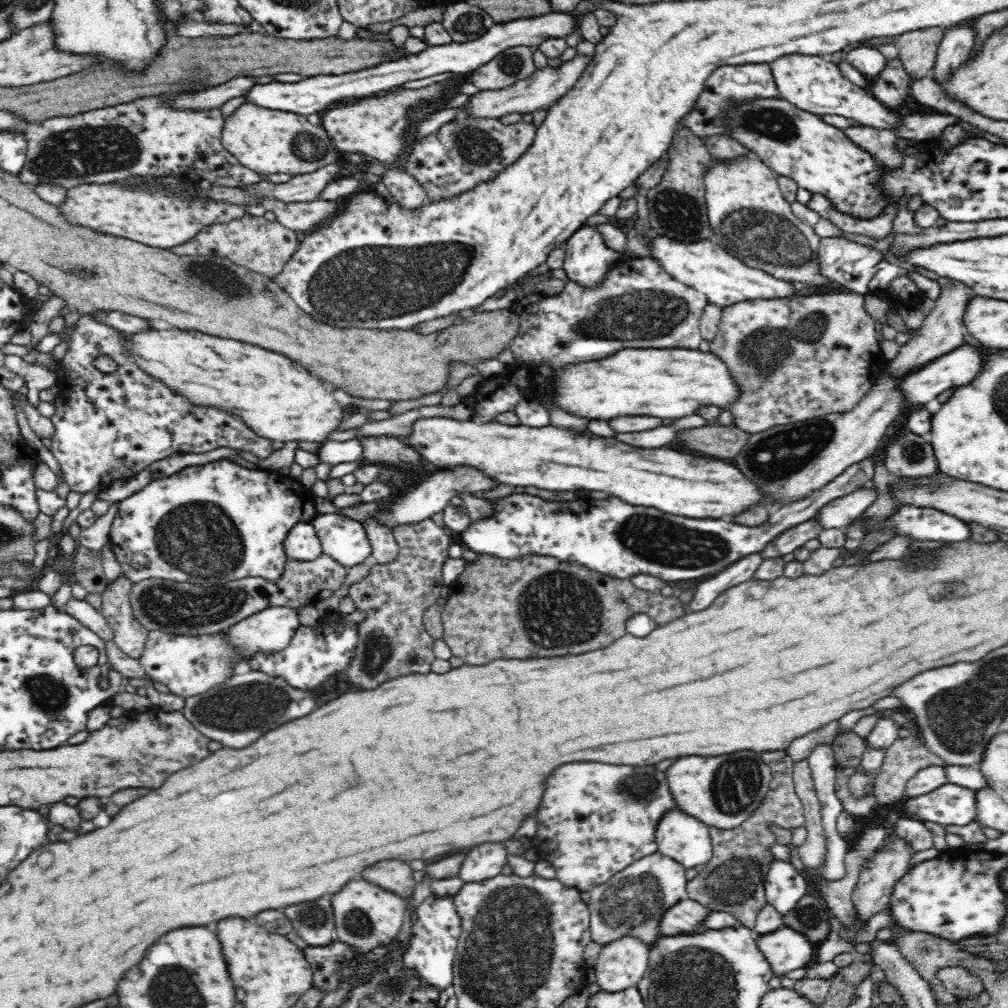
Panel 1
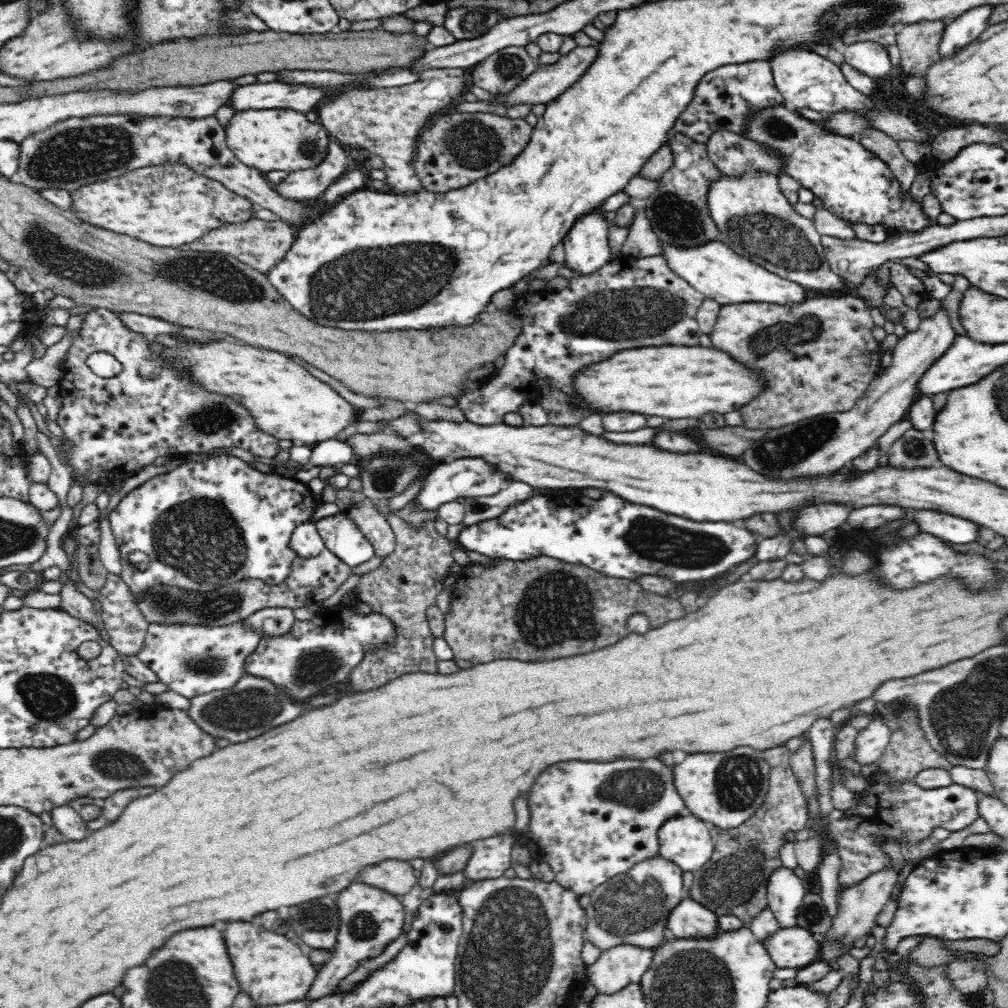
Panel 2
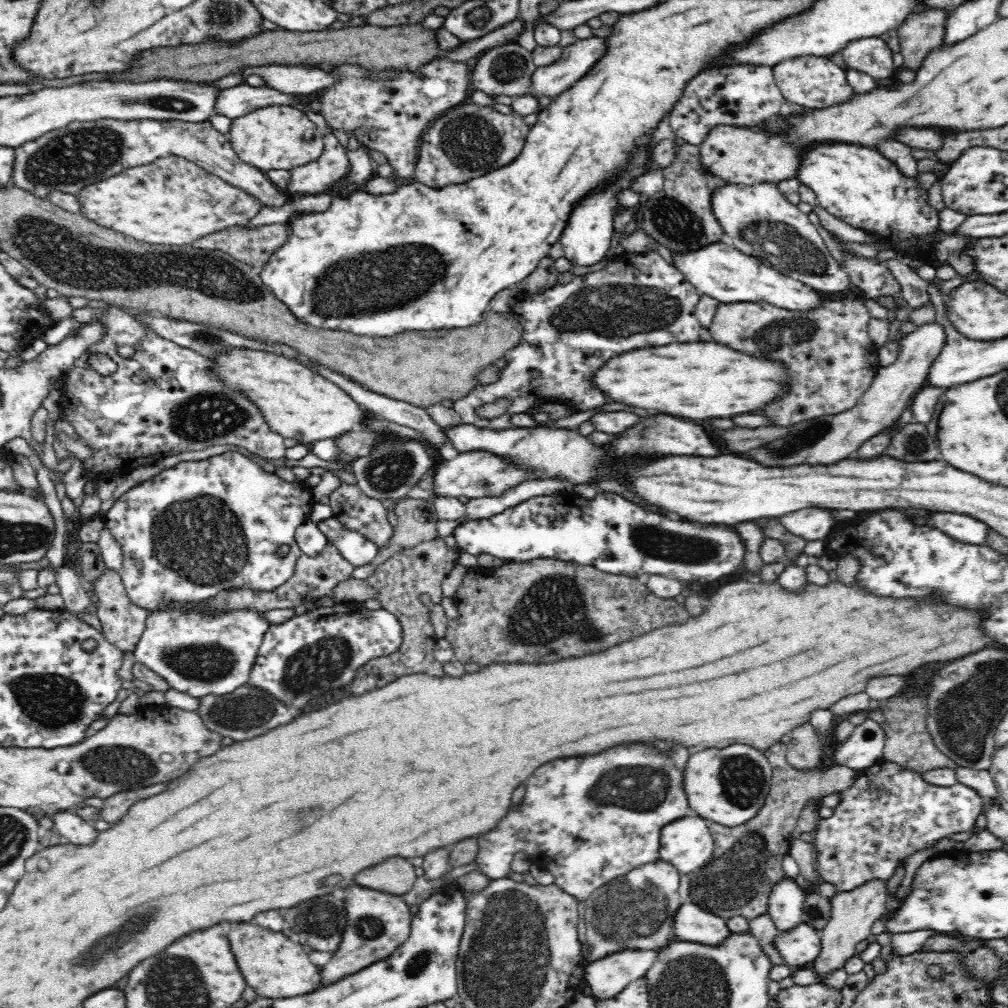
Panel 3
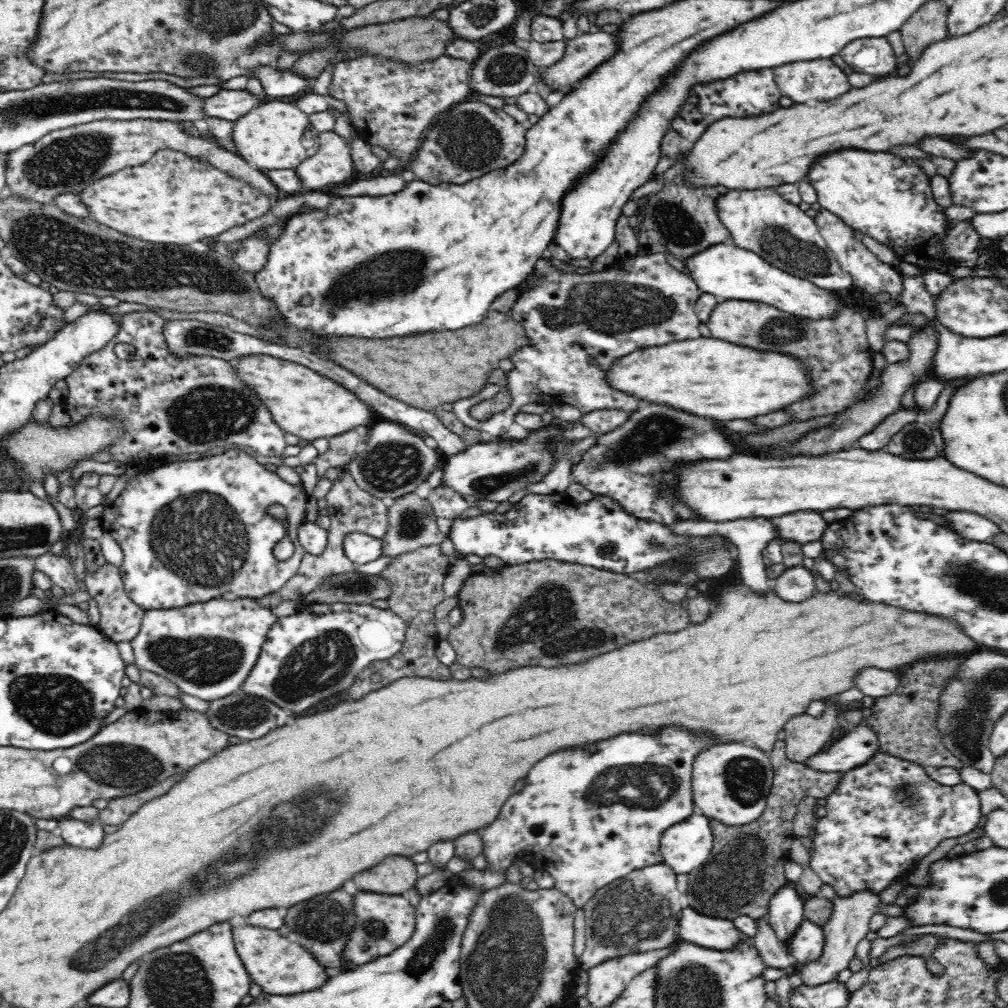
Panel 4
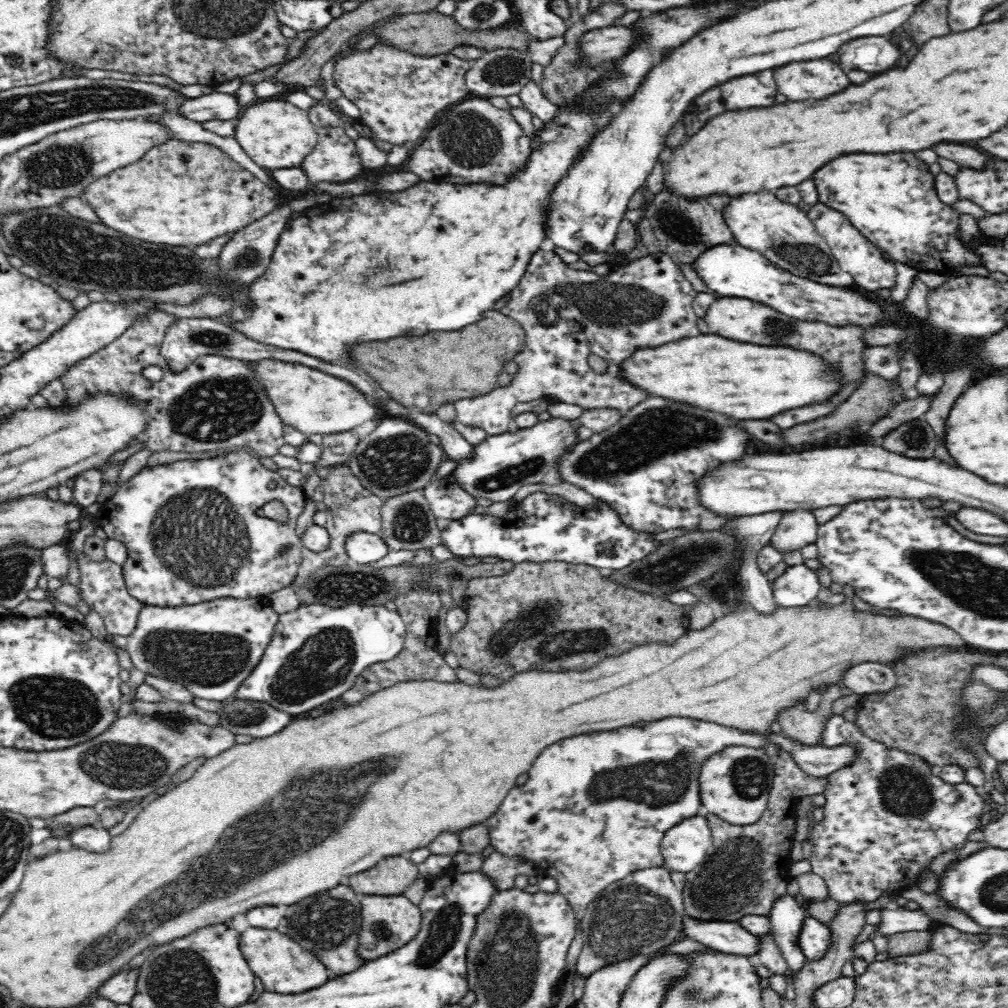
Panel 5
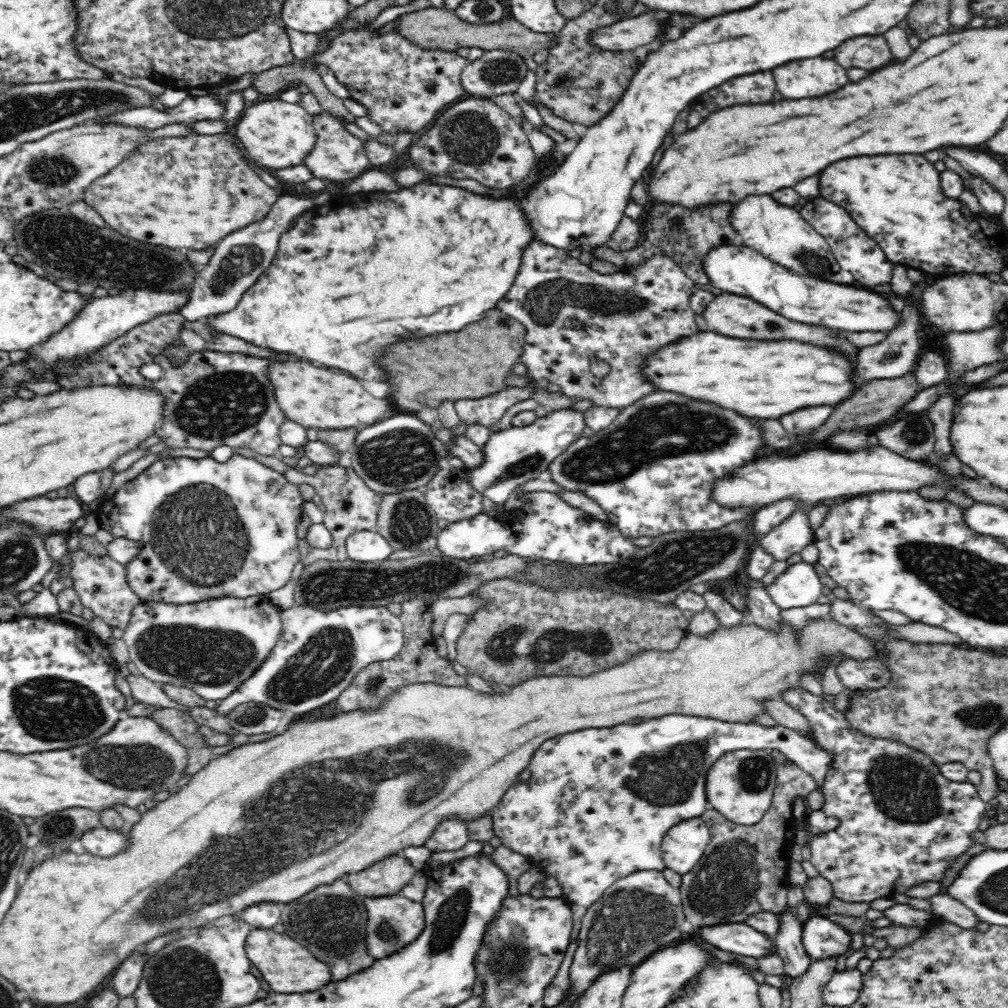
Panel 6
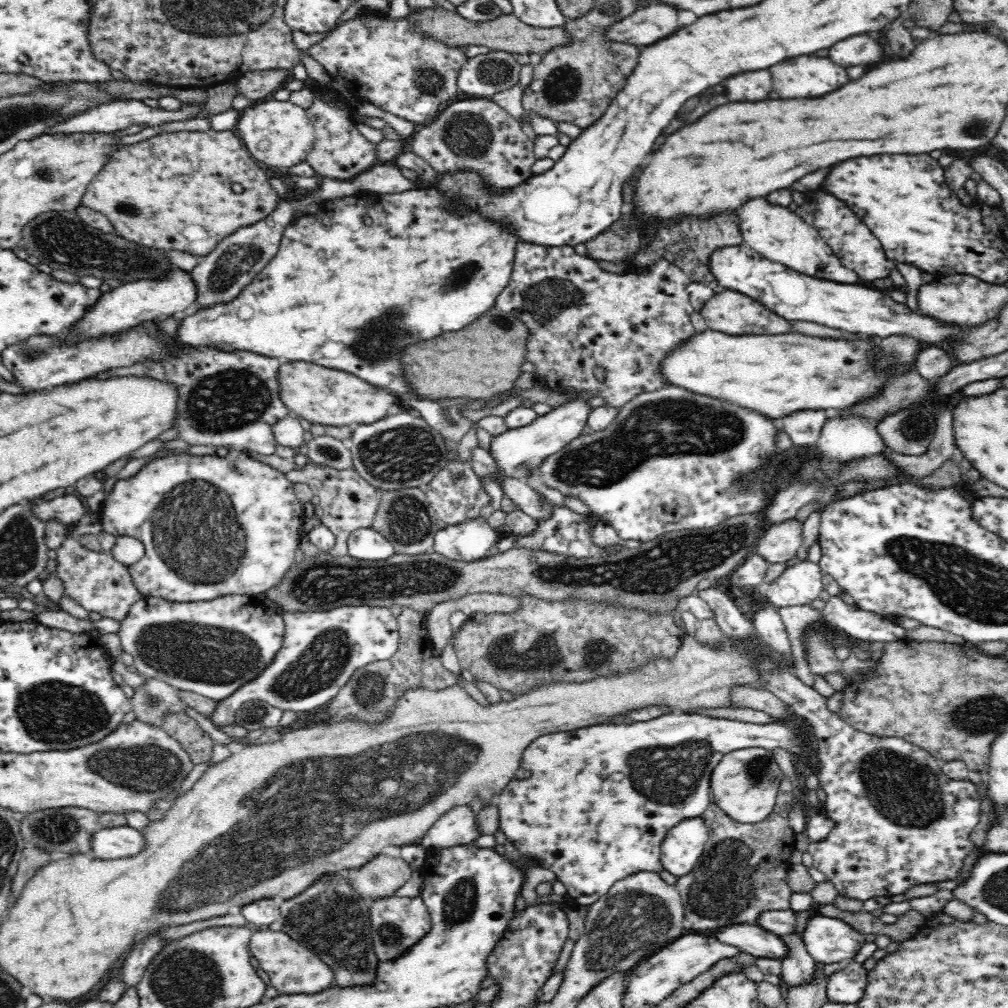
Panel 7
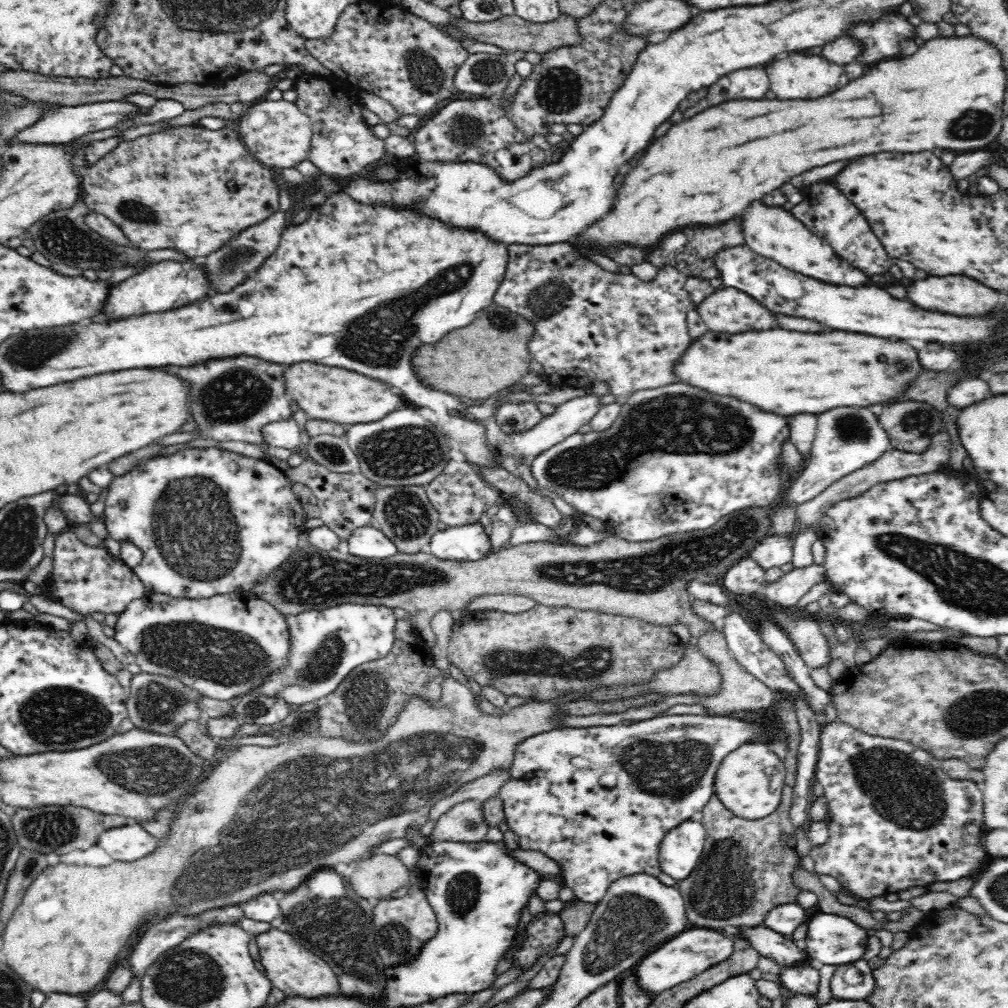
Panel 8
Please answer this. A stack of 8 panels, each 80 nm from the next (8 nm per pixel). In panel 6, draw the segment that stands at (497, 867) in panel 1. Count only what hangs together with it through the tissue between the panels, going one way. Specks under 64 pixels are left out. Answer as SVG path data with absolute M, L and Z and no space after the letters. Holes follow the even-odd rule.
M668 714L662 718L654 718L654 720L646 720L642 724L622 724L622 726L614 726L614 728L596 728L596 730L580 730L574 734L564 734L560 738L552 738L550 742L544 742L544 746L540 746L540 750L536 750L536 754L532 756L530 762L530 780L524 784L514 784L502 798L502 802L491 809L489 815L492 818L494 836L500 840L500 845L509 848L514 852L518 852L522 856L531 860L536 860L538 866L542 866L548 877L554 877L560 884L563 898L569 904L572 911L572 936L571 941L578 938L581 929L583 916L586 914L587 908L592 906L594 902L599 900L600 894L604 893L614 882L620 878L627 877L629 874L638 872L639 870L660 870L666 868L663 861L661 844L664 835L672 826L676 826L683 821L695 817L702 817L702 814L710 808L705 790L705 775L707 770L714 762L720 759L720 756L736 750L779 750L786 759L796 764L803 772L814 778L821 791L824 784L826 774L832 769L834 755L818 747L814 740L800 736L798 732L790 730L784 726L777 725L775 727L766 727L760 724L730 724L730 722L718 722L714 718L694 718L694 716L684 716L684 714Z

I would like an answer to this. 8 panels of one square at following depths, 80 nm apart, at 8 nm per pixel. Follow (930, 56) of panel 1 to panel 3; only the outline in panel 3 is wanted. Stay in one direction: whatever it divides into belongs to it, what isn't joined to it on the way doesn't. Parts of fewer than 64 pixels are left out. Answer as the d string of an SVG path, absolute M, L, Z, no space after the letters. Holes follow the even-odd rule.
M942 10L910 14L904 19L904 24L896 28L904 66L918 70L924 58L942 46L948 15L948 12Z

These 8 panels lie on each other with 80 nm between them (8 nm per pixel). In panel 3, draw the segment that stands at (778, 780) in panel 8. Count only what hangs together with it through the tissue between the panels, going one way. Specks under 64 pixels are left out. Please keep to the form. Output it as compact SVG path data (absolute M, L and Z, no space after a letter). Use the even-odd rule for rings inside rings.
M728 746L724 750L708 748L692 754L684 768L683 790L693 815L721 826L744 825L764 806L771 788L773 769L760 750L752 746Z

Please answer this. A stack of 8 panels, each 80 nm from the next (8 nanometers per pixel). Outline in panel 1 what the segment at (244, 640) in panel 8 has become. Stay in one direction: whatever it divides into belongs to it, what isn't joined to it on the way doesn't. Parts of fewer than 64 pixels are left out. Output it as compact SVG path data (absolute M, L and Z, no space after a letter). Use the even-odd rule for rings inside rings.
M152 631L148 633L148 640L144 647L143 653L140 655L140 665L144 667L146 674L152 680L160 682L167 686L175 695L182 697L196 696L202 694L206 690L210 690L216 684L222 684L228 676L234 674L232 669L232 645L228 645L223 631L214 633L213 635L174 635L168 634L166 631Z

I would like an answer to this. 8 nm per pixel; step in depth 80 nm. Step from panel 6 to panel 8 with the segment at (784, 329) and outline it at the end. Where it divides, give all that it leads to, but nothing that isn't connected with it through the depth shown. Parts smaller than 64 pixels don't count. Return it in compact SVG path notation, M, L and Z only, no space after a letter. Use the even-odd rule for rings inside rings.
M730 287L716 290L696 311L707 326L707 331L736 334L778 328L772 312L768 312L748 294Z

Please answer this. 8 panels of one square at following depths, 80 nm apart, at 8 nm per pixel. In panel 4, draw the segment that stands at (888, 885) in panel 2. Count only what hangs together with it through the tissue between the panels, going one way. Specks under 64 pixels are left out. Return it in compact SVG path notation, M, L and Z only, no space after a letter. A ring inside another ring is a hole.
M862 890L853 893L848 897L837 897L832 901L832 912L828 922L822 927L824 935L824 948L820 958L811 963L797 967L800 972L804 985L818 986L820 984L834 981L836 974L842 970L848 969L848 962L855 957L855 946L863 938L867 938L868 924L875 914L884 914L888 917L900 917L900 911L891 904L886 904L880 899L880 893L874 893L870 890Z

